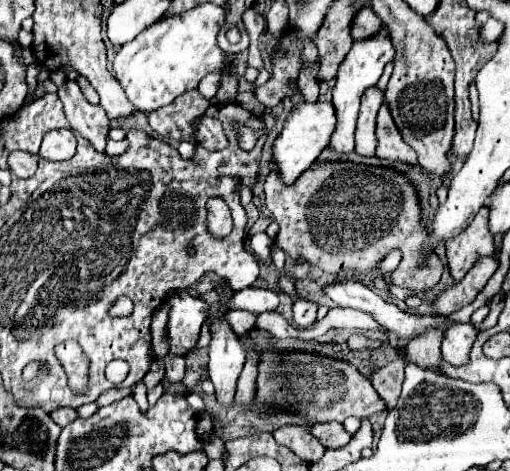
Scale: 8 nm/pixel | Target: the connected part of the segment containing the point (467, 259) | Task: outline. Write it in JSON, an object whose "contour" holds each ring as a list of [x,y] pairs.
{"contour":[[[487,207],[479,211],[461,235],[447,243],[447,265],[451,277],[461,281],[481,255],[493,255],[493,237],[487,229]]]}

